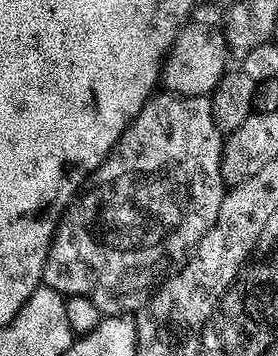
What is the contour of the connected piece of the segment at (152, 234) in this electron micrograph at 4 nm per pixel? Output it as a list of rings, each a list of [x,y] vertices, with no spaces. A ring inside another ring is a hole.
[[[156,93],[144,104],[132,119],[128,120],[128,127],[121,133],[112,152],[98,165],[96,171],[88,176],[83,187],[72,196],[63,215],[56,220],[56,232],[52,237],[52,244],[48,249],[48,256],[44,262],[43,286],[60,292],[61,295],[82,295],[89,298],[100,311],[101,316],[127,315],[135,313],[144,306],[148,296],[156,290],[158,284],[169,273],[181,268],[189,262],[192,250],[202,241],[202,237],[214,225],[218,217],[218,209],[224,200],[226,190],[222,181],[220,168],[220,148],[222,146],[222,132],[216,127],[212,116],[211,98],[203,95],[179,96],[171,93]]]

